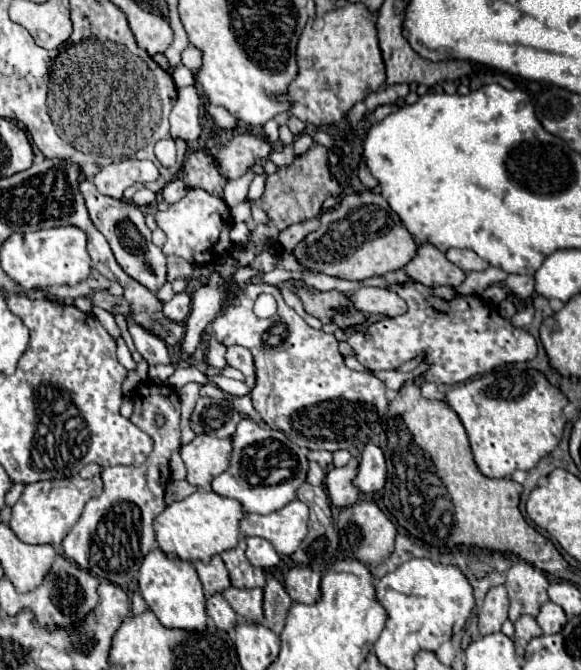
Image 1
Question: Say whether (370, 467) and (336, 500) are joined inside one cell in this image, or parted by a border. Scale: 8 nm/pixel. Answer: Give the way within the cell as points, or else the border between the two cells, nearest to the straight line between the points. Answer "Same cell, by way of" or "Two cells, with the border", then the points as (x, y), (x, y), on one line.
Two cells, with the border (359, 454), (360, 464), (358, 474), (356, 475), (354, 483), (355, 486), (357, 486), (357, 488), (360, 490), (360, 493), (362, 495)

